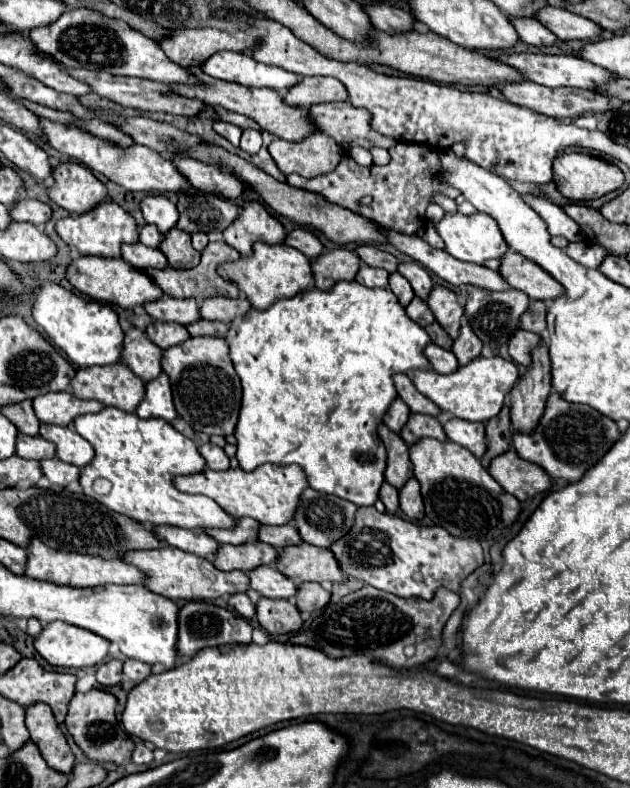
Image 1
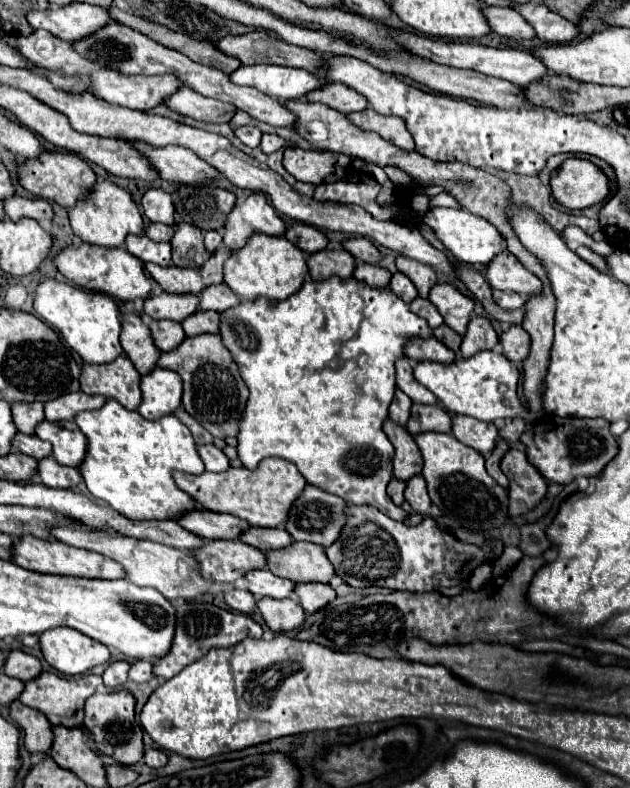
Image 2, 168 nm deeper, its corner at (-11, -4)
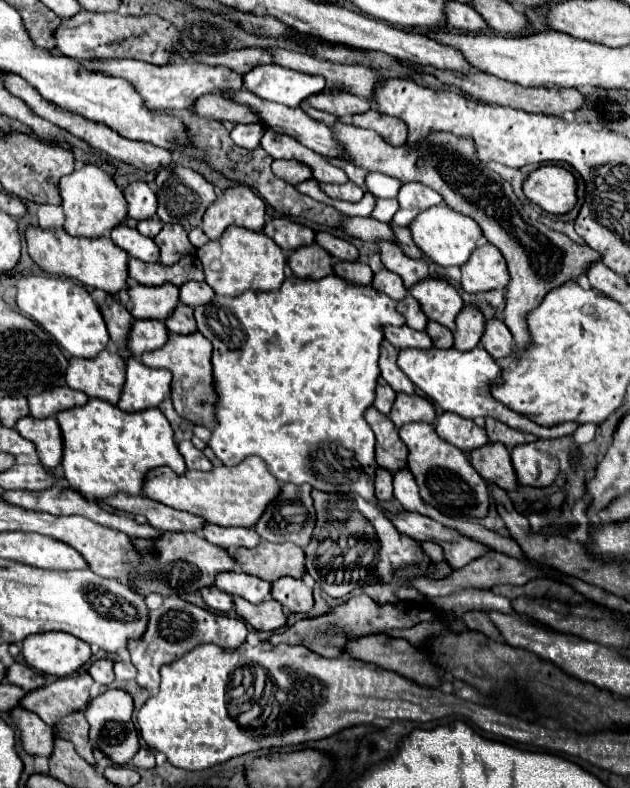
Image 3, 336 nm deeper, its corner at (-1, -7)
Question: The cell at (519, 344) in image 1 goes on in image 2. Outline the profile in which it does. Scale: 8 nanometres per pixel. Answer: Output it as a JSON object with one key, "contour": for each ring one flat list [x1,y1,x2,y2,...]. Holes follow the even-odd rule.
{"contour":[[509,325,509,329,501,333,499,343,509,361,523,361,529,355,529,333,525,333,521,325]]}

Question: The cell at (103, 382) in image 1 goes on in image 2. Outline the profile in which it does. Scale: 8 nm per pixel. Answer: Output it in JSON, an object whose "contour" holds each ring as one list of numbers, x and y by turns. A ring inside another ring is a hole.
{"contour":[[125,355,103,365,83,365,79,381,83,393,115,399,125,409,137,409,141,403,141,375]]}

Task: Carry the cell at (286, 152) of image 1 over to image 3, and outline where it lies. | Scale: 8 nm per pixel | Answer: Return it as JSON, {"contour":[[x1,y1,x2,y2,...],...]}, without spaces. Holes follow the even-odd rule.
{"contour":[[273,160,271,170,275,170,275,176,285,180,287,184,301,184,309,178,313,178,311,168,299,160]]}

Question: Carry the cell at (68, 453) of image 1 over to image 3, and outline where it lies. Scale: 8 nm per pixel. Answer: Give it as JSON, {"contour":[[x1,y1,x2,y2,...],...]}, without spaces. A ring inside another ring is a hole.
{"contour":[[25,416,17,422,17,432,31,440,37,448,37,456,45,468,55,470,61,464,63,456,63,438,61,438,61,428,57,424,57,418,43,418,37,420,33,416]]}

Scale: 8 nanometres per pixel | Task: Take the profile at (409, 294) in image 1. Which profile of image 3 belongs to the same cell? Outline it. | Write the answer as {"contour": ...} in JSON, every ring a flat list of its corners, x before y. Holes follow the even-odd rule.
{"contour":[[385,268,373,276,371,286,373,286,375,290,387,294,389,298,397,300,397,302,403,300,405,294,407,294,407,288,403,286,403,280,399,280,399,276,397,276,395,272,389,272,389,270,385,270]]}

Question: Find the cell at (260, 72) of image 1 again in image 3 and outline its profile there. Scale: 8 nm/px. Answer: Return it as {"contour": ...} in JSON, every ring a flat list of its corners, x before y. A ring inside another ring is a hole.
{"contour":[[267,64,253,68,251,72,245,72,243,88,263,100,295,108,307,96,321,92,325,88,325,80,321,76,309,76,281,68,277,64]]}

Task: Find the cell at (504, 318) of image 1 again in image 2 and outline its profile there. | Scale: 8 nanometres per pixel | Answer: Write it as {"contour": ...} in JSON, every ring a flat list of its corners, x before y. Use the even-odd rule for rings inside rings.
{"contour":[[493,291,493,299,497,301,499,307,503,309,519,309,525,303,525,297,521,297,519,293,511,293,511,291]]}

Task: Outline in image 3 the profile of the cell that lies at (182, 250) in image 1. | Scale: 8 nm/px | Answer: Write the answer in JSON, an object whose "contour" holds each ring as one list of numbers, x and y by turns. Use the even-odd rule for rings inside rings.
{"contour":[[165,224,153,240,161,248,161,262,165,266,179,262,187,254,195,254,195,246,189,242,187,230,183,230,179,224]]}

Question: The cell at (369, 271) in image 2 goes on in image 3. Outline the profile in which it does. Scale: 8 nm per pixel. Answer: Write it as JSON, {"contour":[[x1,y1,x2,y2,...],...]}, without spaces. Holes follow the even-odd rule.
{"contour":[[335,262,333,266,335,274,347,282,353,282,353,284,371,284,373,280,373,272,367,264,361,264,361,262]]}

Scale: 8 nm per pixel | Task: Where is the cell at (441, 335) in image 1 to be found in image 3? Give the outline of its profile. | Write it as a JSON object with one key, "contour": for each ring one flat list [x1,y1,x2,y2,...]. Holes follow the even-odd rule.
{"contour":[[429,322,427,328,425,328,425,332,431,336,435,348,451,348,453,346,453,332,447,330,447,328,443,328,441,324]]}

